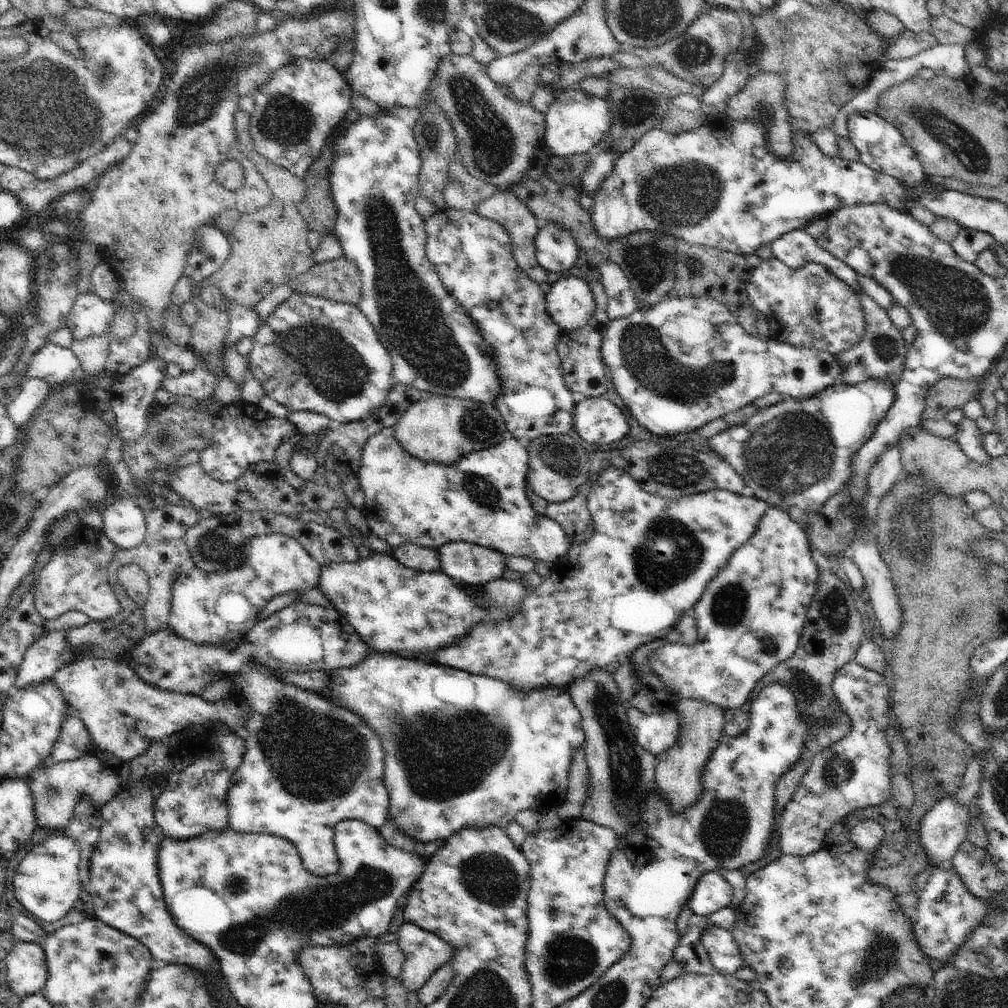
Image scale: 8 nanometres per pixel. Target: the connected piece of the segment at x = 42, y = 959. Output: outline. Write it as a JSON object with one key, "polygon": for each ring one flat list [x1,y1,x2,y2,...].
{"polygon":[[18,941,4,955,4,978,19,996,42,992,48,980,48,963,41,944]]}

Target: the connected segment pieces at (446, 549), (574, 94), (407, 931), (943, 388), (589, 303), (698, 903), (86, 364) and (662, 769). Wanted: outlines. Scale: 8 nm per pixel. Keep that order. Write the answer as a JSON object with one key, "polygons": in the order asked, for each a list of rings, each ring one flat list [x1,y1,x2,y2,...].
{"polygons":[[[464,541,443,544,437,551,441,571,470,587,502,579,507,567,504,553]],[[580,89,559,90,557,95,558,98,545,112,545,136,542,144,546,144,552,154,558,158,594,152,594,147,610,128,611,116,608,103,604,99,589,95]],[[404,922,397,943,405,954,399,979,407,992,418,992,430,977,446,963,453,962,455,948,414,923]],[[942,377,925,395,923,420,941,421,954,408,963,406,972,398,978,398,978,384,971,381]],[[578,277,558,279,545,293,546,312,563,332,584,326,595,311,588,282]],[[708,871,696,883,686,906,695,914,709,917,723,908,733,906,732,886,718,871]],[[102,335,90,339,75,339,72,343,72,352,78,358,86,377,98,377,108,367,109,341,108,336]],[[679,699,676,712,681,722,679,739,672,748,656,756,654,784,659,788,659,793,671,804,671,809,679,813,701,799,704,788,701,785,701,774,724,735,725,710,714,703]]]}

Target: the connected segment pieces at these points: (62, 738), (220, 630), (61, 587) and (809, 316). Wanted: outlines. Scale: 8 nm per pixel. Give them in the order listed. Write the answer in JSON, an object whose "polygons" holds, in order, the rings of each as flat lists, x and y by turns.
{"polygons":[[[69,710,58,740,54,743,50,761,54,763,73,761,97,752,98,748,91,740,84,721,74,710]],[[268,533,254,537,243,546,243,562,237,562,236,568,223,570,221,573,207,573,194,564,181,567,173,582,171,607,166,626,195,643,210,645,228,644,240,641,257,623,256,615,264,605,276,596,288,590,304,591,314,589,318,584,321,566,310,553,290,534]],[[81,525,76,534,56,547,51,561,39,571,34,584,35,609,45,619,55,619,69,610,86,613,92,621,114,618,121,606,107,579,107,566,116,546,99,530]],[[773,256,753,270,747,293,752,306,766,316,770,338,775,341,833,355,839,355,863,341,867,320,861,296,852,285,847,285,817,262,793,269]]]}

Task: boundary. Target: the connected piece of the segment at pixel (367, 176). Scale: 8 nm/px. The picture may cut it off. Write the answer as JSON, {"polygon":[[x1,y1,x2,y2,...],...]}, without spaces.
{"polygon":[[394,107,388,111,383,111,379,118,360,117,347,127,344,135,341,135,334,142,335,153,331,168,331,192,335,205,337,206,337,220,335,223,335,235,338,236,342,245,344,256,348,260,355,262,359,268,361,280,361,297,358,308,366,315,382,344,388,349,393,362,393,378,398,383,406,383,415,386,419,391,428,391,431,394,440,396,460,397,466,400,478,401,481,403,493,404,495,398,503,392,503,382,499,379,499,368,495,365,493,350,482,336,476,321,469,316,463,306,453,298,453,296,444,288,435,266,426,256,427,232,420,214,416,211,414,204,416,198,421,194,419,185,419,174,423,160,421,159,421,150,416,142,413,128,421,117,420,108]]}

